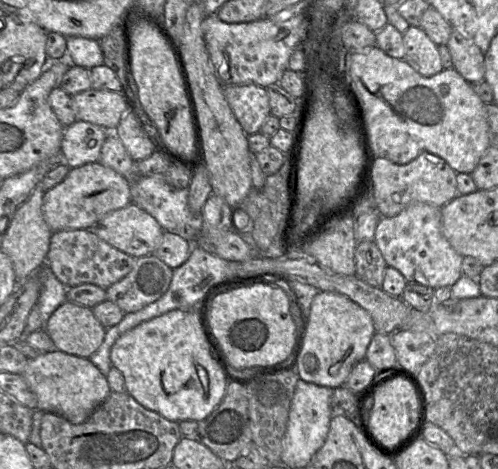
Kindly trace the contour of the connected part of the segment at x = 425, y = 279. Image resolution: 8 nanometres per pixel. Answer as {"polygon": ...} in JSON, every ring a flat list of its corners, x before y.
{"polygon":[[413,203,395,217,381,217,374,242,387,266,398,270,408,283,431,289,452,287,462,276,462,259,442,232,441,208,426,203]]}

